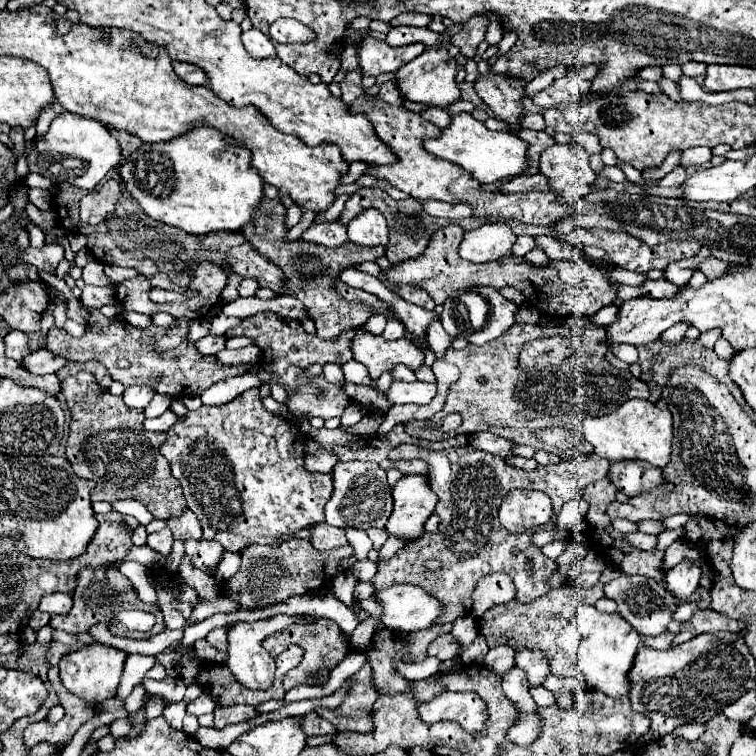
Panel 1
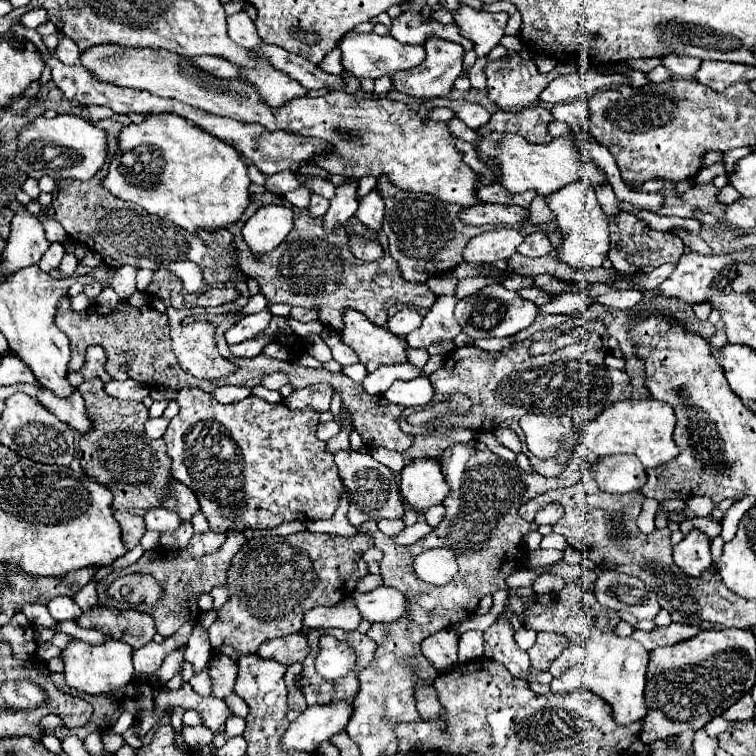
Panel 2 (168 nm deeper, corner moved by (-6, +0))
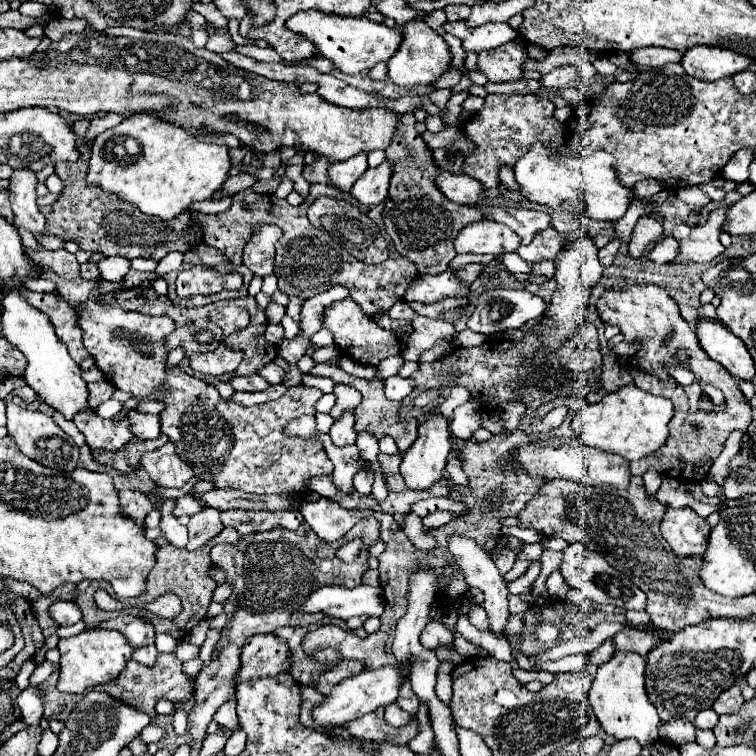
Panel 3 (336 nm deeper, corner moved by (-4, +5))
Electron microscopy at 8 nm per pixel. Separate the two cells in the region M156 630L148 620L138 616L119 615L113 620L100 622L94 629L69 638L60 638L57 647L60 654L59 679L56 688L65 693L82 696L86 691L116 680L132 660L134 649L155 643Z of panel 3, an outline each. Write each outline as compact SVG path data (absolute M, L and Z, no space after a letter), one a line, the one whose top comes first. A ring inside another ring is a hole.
M119 615L113 620L100 622L95 628L121 632L133 649L139 649L155 643L156 630L154 630L153 624L138 616Z
M86 629L69 638L60 638L57 647L60 654L59 679L56 688L65 693L82 696L86 691L116 680L132 660L134 649L121 632L110 629Z

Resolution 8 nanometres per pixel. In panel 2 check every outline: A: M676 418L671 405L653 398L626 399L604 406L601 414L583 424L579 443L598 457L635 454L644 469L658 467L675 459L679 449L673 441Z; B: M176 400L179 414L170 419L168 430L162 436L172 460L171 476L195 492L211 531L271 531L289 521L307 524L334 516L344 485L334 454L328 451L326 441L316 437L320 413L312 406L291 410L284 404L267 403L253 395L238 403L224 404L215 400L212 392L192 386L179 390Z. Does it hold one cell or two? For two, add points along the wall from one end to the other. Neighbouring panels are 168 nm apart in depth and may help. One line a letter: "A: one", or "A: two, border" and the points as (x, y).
A: one
B: one

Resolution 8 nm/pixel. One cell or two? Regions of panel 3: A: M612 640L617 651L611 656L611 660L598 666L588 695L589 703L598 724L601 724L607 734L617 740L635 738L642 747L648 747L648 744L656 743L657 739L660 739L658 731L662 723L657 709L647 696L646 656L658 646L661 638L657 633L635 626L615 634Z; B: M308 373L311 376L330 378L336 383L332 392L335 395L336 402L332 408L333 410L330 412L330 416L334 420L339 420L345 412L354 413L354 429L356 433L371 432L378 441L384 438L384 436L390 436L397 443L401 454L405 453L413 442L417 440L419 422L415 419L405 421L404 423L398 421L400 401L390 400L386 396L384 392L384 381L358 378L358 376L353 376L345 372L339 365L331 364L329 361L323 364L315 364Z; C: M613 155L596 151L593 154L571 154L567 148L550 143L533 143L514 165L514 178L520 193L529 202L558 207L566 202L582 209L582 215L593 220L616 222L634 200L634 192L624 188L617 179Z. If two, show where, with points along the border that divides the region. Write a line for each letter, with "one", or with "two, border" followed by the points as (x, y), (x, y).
A: two, border (617, 650), (632, 650), (645, 656)
B: two, border (336, 383), (340, 382), (350, 385), (360, 394), (361, 400), (354, 412)
C: one

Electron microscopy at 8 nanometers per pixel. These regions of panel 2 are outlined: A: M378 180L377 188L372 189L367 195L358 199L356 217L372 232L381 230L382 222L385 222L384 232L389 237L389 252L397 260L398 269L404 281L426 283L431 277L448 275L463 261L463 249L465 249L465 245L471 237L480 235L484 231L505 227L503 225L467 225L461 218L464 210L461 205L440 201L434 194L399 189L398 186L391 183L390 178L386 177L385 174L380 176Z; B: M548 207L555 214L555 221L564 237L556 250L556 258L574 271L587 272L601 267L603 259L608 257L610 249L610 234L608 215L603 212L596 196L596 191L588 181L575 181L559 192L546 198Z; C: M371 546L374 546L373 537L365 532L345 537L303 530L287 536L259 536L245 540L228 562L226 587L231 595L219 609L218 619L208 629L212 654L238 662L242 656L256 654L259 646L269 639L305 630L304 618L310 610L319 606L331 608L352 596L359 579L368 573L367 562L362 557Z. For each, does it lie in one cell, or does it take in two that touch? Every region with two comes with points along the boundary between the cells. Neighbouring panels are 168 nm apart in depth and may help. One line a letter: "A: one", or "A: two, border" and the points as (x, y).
A: two, border (377, 187), (385, 206), (383, 209), (384, 221)
B: one
C: one

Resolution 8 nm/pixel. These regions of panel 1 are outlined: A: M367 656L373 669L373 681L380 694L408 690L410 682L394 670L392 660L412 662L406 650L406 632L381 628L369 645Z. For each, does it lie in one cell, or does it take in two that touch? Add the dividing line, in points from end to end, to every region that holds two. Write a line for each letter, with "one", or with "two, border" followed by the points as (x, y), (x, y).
A: one

